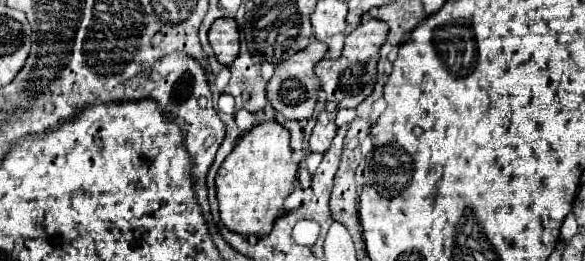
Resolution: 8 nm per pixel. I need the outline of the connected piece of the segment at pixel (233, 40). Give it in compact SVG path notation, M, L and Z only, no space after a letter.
M234 19L214 21L210 31L208 31L208 41L210 41L212 49L214 49L214 55L216 55L218 63L230 65L236 59L238 47L240 47L236 21Z

